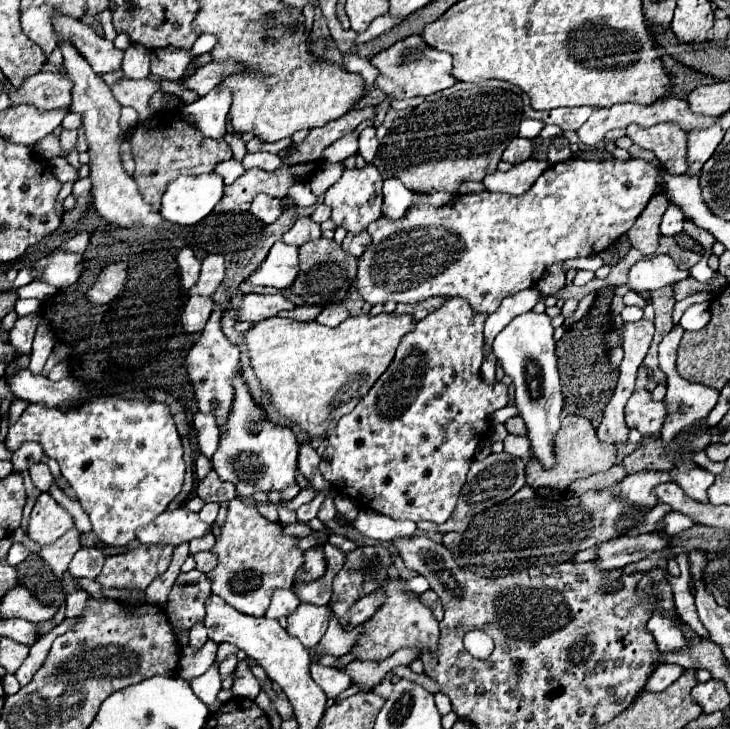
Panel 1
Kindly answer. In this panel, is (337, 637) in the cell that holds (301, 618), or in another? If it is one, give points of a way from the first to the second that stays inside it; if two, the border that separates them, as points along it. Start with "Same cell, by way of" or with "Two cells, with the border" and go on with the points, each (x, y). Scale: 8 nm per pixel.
Two cells, with the border (309, 649), (311, 649), (313, 646), (316, 646), (321, 641), (321, 638), (325, 635), (330, 618), (330, 609)

